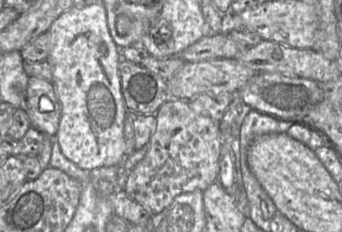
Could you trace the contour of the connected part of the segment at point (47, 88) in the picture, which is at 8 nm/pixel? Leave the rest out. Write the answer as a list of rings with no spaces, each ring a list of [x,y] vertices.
[[[29,77],[25,110],[31,128],[54,137],[59,126],[61,106],[51,81]]]

